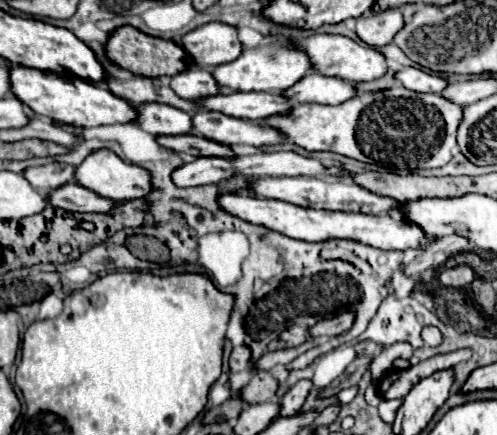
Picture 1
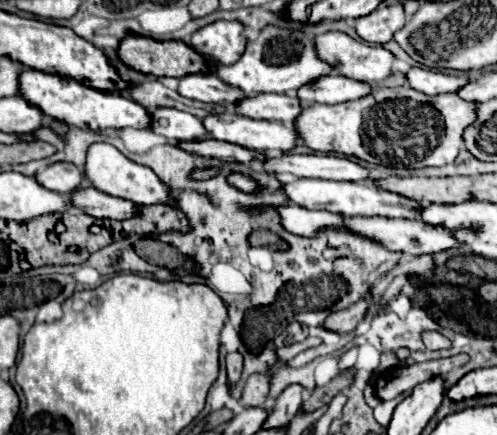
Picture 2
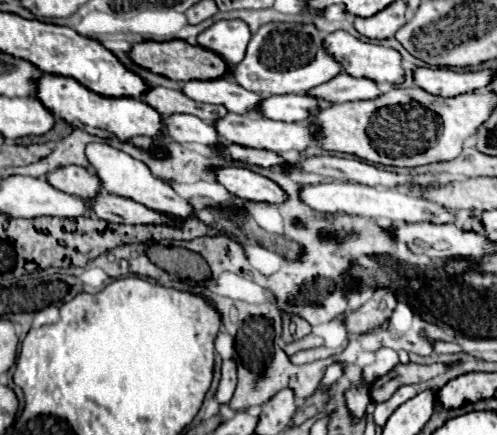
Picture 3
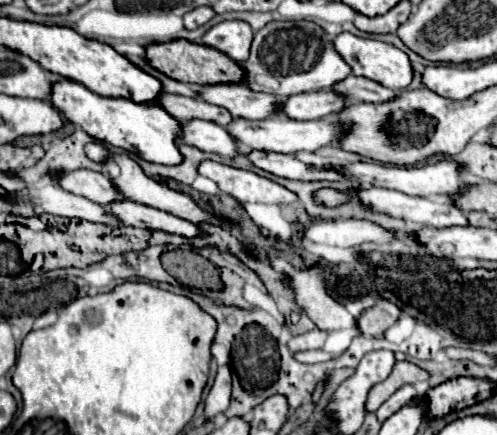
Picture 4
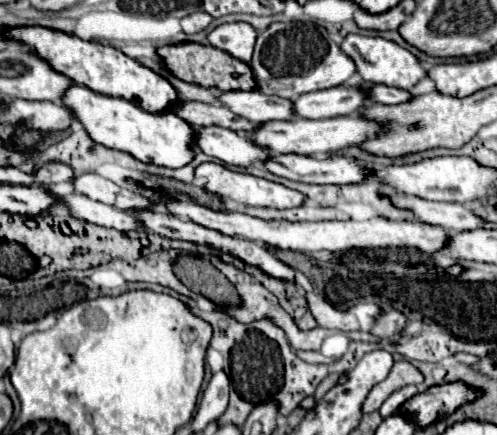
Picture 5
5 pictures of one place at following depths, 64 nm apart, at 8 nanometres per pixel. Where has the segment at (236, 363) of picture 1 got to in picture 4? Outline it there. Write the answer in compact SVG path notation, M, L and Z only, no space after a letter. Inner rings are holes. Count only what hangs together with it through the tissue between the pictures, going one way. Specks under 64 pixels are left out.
M220 366L214 386L208 392L206 398L206 416L214 418L218 412L224 412L230 402L230 392L232 392L232 372L228 366Z

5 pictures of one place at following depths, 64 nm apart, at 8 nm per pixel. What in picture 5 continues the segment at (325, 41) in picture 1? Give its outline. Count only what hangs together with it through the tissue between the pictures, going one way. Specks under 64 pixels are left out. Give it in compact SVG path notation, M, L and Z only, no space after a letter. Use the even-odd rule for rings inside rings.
M348 34L340 42L340 48L348 58L354 60L356 72L362 76L362 80L370 82L370 84L384 84L384 86L410 90L418 80L422 80L426 76L426 70L420 66L420 62L408 50L404 50L398 44L394 44L390 40L384 40L384 38Z

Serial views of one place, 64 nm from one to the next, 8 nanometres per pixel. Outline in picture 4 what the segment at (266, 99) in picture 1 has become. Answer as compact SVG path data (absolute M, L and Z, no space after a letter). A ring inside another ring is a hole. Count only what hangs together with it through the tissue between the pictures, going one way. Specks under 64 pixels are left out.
M306 92L288 96L288 100L280 102L280 112L292 120L316 120L322 116L330 116L340 112L344 106L344 98L336 92Z

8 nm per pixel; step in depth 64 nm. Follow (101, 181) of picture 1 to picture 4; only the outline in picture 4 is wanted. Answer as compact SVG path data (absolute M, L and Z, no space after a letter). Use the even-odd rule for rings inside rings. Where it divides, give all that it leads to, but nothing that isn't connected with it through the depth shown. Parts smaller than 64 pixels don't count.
M90 142L90 144L86 146L86 156L88 156L90 160L94 160L94 162L114 162L114 164L118 164L120 174L118 174L116 178L112 178L112 184L114 184L114 188L116 188L124 198L134 200L134 202L140 202L140 204L146 204L146 206L152 206L152 208L158 208L158 210L164 210L164 212L170 212L170 214L174 214L174 216L178 216L178 218L184 218L184 220L188 220L188 222L192 222L192 224L198 224L198 222L204 220L204 210L202 210L192 198L188 198L186 194L176 192L176 190L172 190L172 188L160 184L158 180L150 178L150 176L138 166L138 162L132 160L128 154L114 154L114 152L110 152L104 144L100 144L100 142Z

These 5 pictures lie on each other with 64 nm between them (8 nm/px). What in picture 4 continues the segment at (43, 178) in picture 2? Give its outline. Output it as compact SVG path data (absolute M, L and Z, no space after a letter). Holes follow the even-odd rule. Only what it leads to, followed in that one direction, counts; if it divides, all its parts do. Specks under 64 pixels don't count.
M72 170L72 172L64 172L58 178L58 184L76 194L76 196L84 196L100 206L106 206L118 198L122 198L116 188L112 188L112 182L102 174L102 172L92 172L92 170Z

